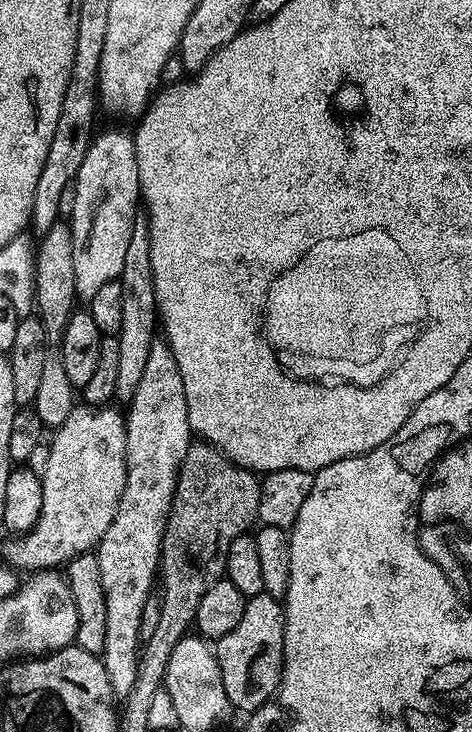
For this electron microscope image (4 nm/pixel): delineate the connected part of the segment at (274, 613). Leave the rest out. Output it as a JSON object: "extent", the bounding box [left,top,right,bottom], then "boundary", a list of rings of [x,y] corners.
{"extent":[214,591,284,714],"boundary":[[[265,591],[247,597],[246,610],[242,610],[242,619],[238,621],[238,626],[234,626],[234,630],[230,630],[230,634],[226,634],[221,640],[215,641],[214,651],[218,666],[222,670],[222,686],[226,686],[226,698],[230,698],[233,709],[240,711],[241,708],[244,714],[251,714],[267,704],[275,697],[276,689],[280,687],[280,675],[284,669],[283,603]]]}

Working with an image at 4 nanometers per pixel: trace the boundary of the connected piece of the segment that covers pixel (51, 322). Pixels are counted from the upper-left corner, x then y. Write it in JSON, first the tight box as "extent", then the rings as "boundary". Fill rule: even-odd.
{"extent":[35,222,77,345],"boundary":[[[57,222],[39,237],[35,245],[36,258],[36,297],[35,315],[44,323],[44,335],[49,345],[59,345],[64,327],[77,307],[76,287],[74,286],[74,238],[72,225]]]}

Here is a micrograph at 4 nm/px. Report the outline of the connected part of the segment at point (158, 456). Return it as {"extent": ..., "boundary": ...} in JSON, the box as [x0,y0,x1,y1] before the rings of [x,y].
{"extent":[95,338,194,698],"boundary":[[[158,338],[150,346],[138,390],[134,390],[126,408],[124,493],[110,522],[110,530],[106,530],[95,549],[98,570],[102,570],[102,590],[106,594],[106,646],[102,659],[110,678],[112,695],[116,698],[130,694],[138,674],[142,606],[146,606],[146,598],[153,595],[158,580],[160,547],[176,493],[176,479],[186,458],[186,450],[194,443],[186,410],[186,386],[182,386],[178,362],[174,362],[165,339]]]}

